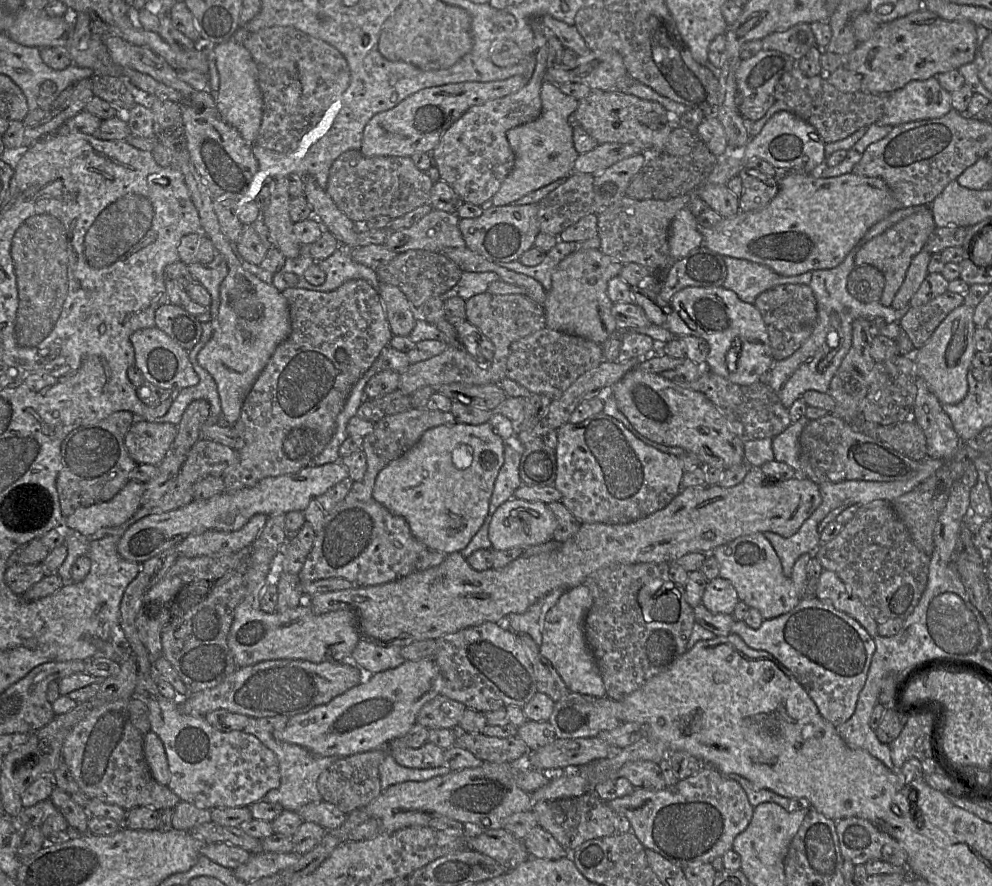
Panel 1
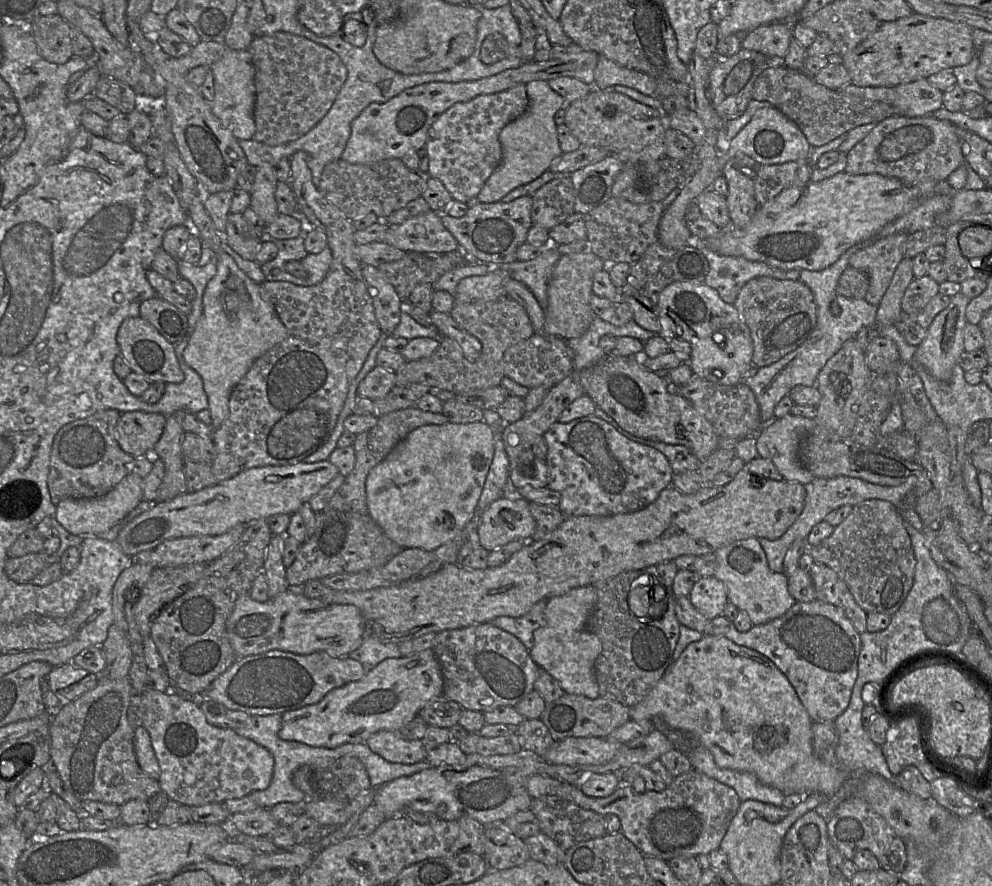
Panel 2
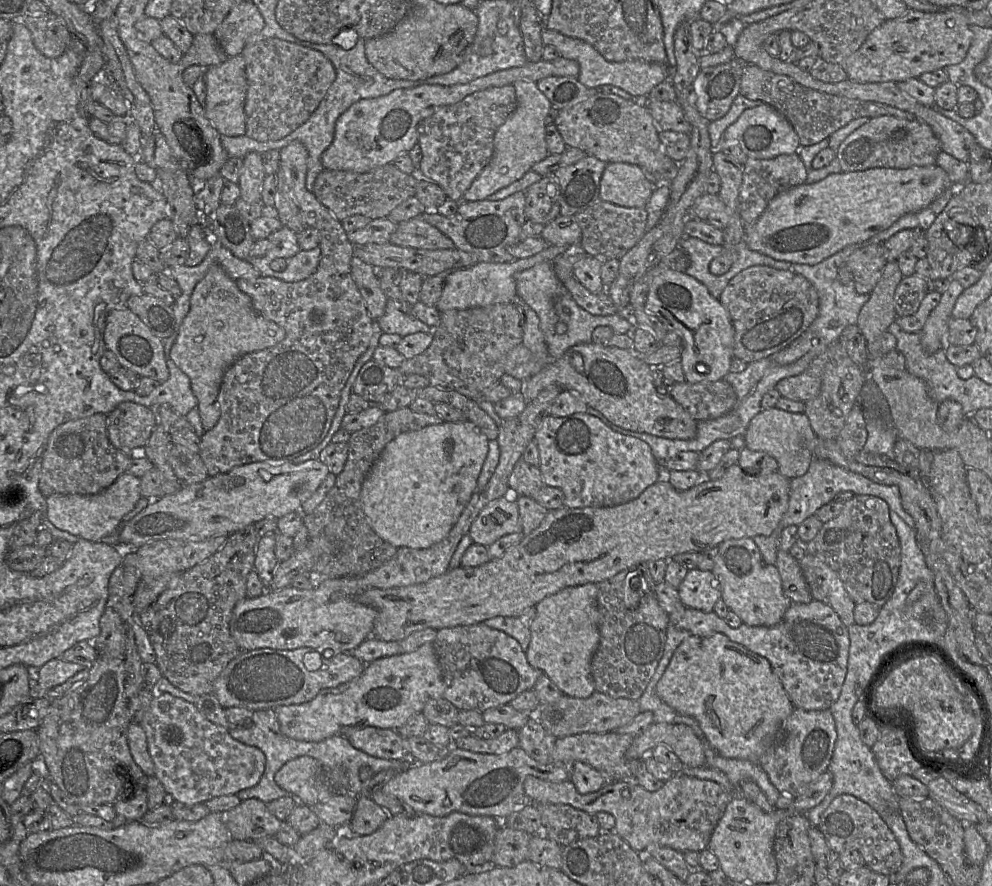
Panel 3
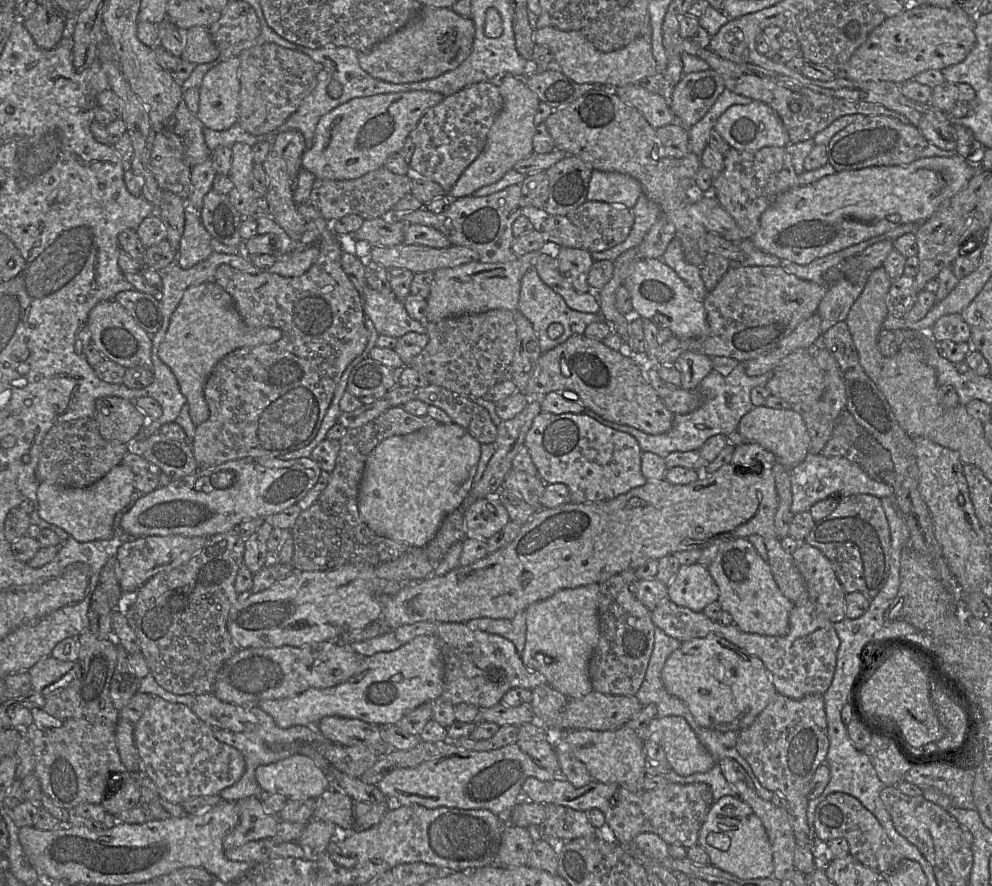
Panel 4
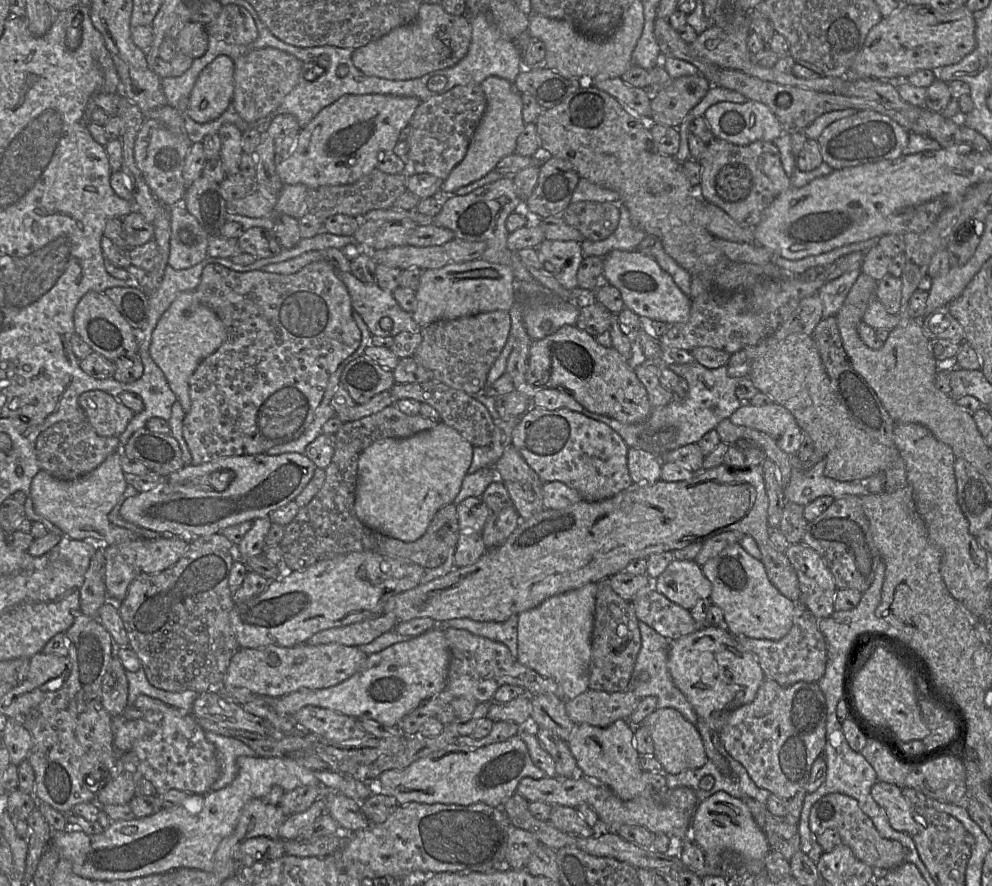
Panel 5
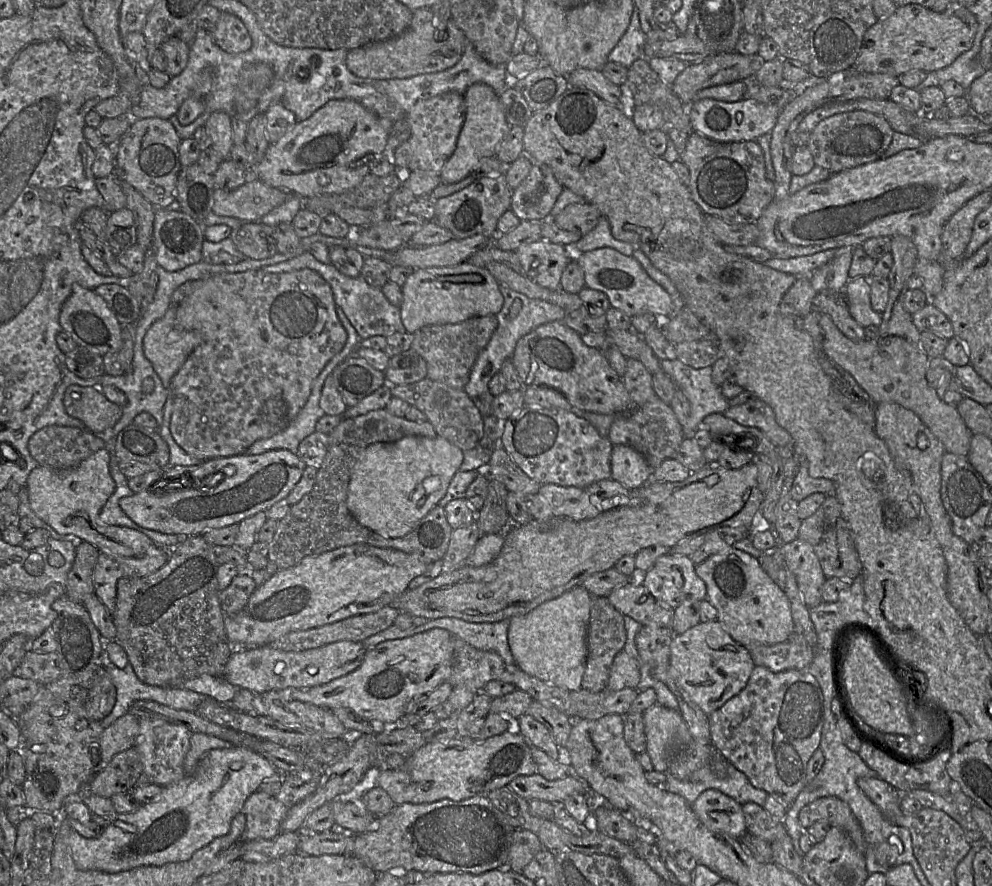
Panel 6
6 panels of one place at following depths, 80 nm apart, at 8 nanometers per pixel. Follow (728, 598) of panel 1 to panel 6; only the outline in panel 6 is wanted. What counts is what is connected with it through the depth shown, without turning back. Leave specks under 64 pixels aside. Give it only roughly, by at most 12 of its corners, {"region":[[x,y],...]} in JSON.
{"region":[[660,556],[641,577],[658,602],[672,609],[707,598],[690,557]]}

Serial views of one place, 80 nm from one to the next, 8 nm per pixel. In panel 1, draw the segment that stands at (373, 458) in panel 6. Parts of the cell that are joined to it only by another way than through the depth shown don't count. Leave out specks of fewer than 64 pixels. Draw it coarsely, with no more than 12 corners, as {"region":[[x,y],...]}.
{"region":[[487,422],[428,429],[372,499],[430,551],[482,527],[505,441]]}

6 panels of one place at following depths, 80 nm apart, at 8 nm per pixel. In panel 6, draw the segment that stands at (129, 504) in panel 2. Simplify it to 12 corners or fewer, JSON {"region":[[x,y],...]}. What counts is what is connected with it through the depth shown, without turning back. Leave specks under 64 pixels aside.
{"region":[[111,452],[77,467],[38,466],[31,509],[62,535],[122,557],[163,551],[145,534],[105,525],[115,491]]}

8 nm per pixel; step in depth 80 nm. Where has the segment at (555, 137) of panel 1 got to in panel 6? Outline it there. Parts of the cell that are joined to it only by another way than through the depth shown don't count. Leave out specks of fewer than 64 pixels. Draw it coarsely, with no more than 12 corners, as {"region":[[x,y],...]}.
{"region":[[484,83],[464,94],[457,146],[441,170],[457,183],[495,156],[510,129],[499,94]]}

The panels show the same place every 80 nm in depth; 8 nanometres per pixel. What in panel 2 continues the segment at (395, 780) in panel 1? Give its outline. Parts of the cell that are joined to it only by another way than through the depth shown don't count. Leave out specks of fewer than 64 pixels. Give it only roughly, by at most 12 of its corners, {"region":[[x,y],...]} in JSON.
{"region":[[372,751],[363,764],[371,787],[433,767],[392,763]]}

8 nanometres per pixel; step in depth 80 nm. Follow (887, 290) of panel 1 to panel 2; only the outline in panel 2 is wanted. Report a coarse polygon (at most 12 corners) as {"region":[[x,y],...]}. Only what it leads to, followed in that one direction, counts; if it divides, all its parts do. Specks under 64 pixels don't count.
{"region":[[908,234],[877,240],[849,266],[866,272],[865,299],[878,306],[905,257]]}

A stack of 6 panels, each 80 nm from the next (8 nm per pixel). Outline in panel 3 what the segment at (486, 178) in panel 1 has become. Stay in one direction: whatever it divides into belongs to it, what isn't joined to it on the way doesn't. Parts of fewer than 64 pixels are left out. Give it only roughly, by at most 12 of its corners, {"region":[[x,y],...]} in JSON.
{"region":[[513,85],[439,108],[419,130],[420,170],[448,199],[489,163],[517,107]]}

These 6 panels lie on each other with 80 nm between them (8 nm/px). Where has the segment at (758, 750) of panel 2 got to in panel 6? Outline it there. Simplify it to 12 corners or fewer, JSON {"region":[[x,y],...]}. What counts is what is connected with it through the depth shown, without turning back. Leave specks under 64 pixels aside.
{"region":[[717,621],[674,636],[670,676],[707,716],[745,688],[749,650]]}

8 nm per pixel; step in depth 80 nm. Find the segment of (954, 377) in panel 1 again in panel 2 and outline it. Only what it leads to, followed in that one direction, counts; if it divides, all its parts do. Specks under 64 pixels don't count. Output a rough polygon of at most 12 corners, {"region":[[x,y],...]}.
{"region":[[962,292],[932,320],[914,359],[948,381],[964,349]]}

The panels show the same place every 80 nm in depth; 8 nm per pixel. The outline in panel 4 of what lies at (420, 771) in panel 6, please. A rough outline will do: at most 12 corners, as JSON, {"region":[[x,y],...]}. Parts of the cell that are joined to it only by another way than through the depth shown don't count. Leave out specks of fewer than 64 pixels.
{"region":[[517,743],[435,758],[378,787],[403,806],[506,817],[526,778],[559,776]]}

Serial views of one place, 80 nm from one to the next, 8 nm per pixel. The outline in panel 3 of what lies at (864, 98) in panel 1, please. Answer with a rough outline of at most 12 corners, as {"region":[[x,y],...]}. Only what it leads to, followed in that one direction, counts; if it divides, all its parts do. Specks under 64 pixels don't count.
{"region":[[742,66],[740,94],[784,115],[801,147],[857,118],[912,114]]}

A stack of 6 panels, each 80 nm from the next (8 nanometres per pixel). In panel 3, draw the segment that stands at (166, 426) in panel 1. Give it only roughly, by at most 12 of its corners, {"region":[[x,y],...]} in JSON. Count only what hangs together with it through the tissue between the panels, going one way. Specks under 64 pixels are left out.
{"region":[[122,402],[107,414],[109,440],[141,452],[156,426],[152,409]]}

